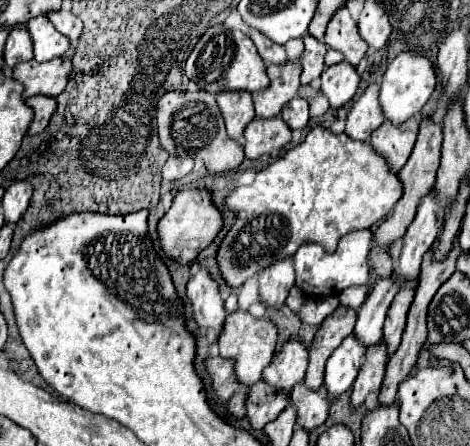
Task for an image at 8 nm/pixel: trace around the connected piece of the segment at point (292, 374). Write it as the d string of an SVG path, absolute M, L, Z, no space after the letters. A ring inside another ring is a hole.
M293 336L273 356L271 364L263 370L263 380L277 390L291 390L305 378L309 352L299 336Z

